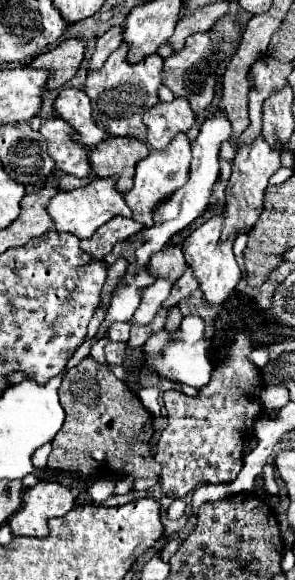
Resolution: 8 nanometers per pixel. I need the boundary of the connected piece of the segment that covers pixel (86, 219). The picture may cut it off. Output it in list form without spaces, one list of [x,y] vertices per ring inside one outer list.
[[[93,178],[87,186],[77,188],[73,192],[59,192],[55,198],[51,198],[47,210],[55,222],[57,232],[71,232],[77,238],[89,238],[93,232],[103,226],[113,216],[131,216],[131,210],[123,202],[123,194],[115,188],[117,178]]]

